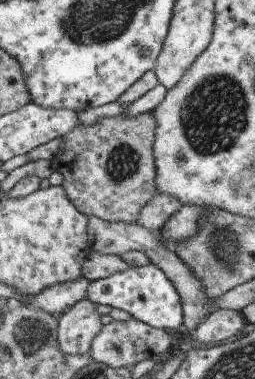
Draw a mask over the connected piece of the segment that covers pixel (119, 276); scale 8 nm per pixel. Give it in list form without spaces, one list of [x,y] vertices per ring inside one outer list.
[[[155,264],[128,267],[126,270],[115,272],[106,278],[89,281],[85,299],[93,302],[94,305],[123,309],[133,319],[154,328],[178,329],[182,324],[183,312],[176,289]]]

